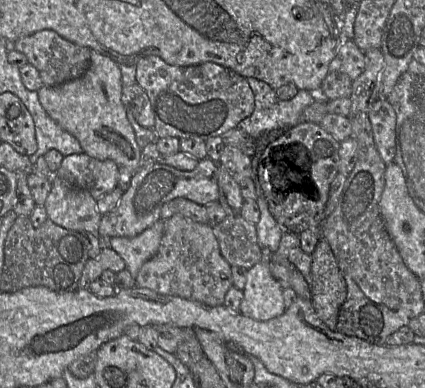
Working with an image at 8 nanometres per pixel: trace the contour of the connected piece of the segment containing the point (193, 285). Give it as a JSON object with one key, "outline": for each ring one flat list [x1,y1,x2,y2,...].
{"outline":[[179,214,164,220,159,249,142,265,135,280,140,288,198,301,210,307,223,305,226,293,232,286,231,266,220,253,213,228]]}

